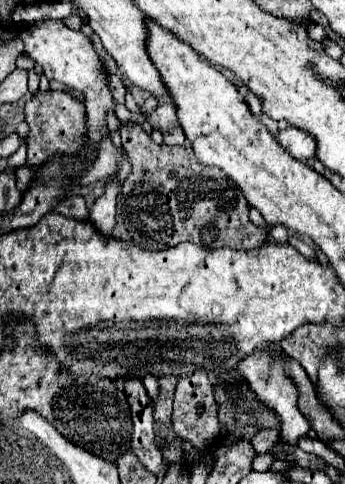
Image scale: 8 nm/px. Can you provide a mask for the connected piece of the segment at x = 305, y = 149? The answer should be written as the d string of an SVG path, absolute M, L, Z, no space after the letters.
M288 127L280 131L280 145L298 161L306 161L316 153L316 139L302 129Z

